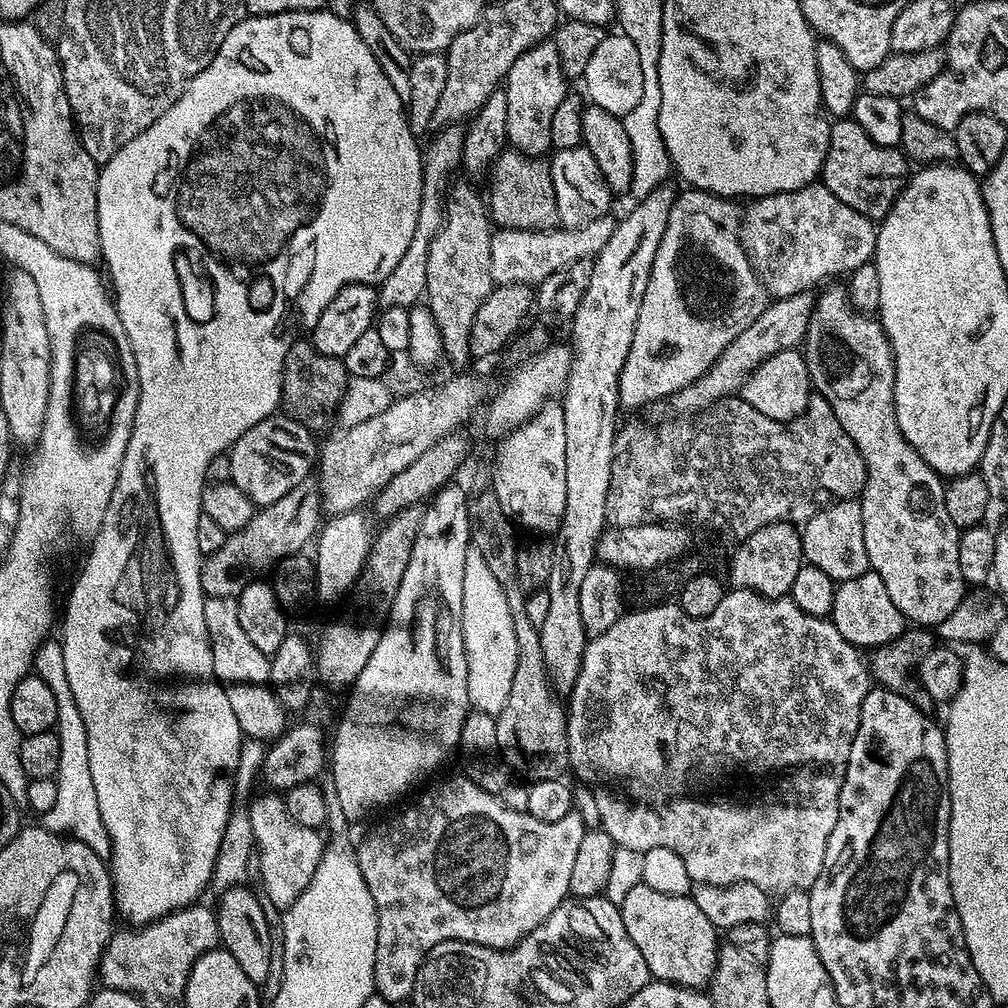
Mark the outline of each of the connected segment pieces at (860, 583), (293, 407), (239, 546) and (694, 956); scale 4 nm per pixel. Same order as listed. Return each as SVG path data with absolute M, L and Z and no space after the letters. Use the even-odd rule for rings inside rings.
M871 570L859 574L858 578L837 583L830 619L838 634L842 634L842 638L846 638L846 642L853 644L857 650L871 650L889 644L906 630L902 610L894 606L882 578L878 578L878 574Z
M307 339L296 340L290 346L290 350L286 350L286 360L282 370L280 408L283 415L306 426L313 434L320 434L320 431L339 413L349 379L341 357L322 354Z
M305 482L294 486L290 494L278 498L278 502L263 505L250 518L242 530L228 533L222 547L210 554L200 565L200 581L205 597L230 598L239 596L254 580L271 573L287 556L303 553L308 543L313 543L322 524L320 485ZM321 516L321 518L320 518Z
M639 884L622 898L618 907L622 926L626 926L626 934L630 934L630 942L634 942L634 946L642 950L642 958L646 958L649 977L697 990L711 985L716 969L718 930L710 918L698 910L691 895L658 894L658 890Z

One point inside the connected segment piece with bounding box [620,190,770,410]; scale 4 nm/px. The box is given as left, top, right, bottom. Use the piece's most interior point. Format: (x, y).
(703, 291)

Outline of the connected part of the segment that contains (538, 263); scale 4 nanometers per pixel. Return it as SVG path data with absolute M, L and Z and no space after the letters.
M609 214L602 218L594 218L581 228L557 226L546 230L518 230L517 228L501 228L492 234L492 279L497 285L526 284L538 286L550 274L562 270L579 260L591 261L610 242L610 234L614 234L618 220Z

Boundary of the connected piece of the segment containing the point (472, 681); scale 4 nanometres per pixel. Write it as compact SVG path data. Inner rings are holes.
M473 546L466 550L466 574L462 574L462 634L468 703L477 712L497 717L502 706L506 706L506 697L514 682L514 670L518 667L518 641L514 635L514 618L510 618L505 591L494 578L493 571L489 571L481 551Z

